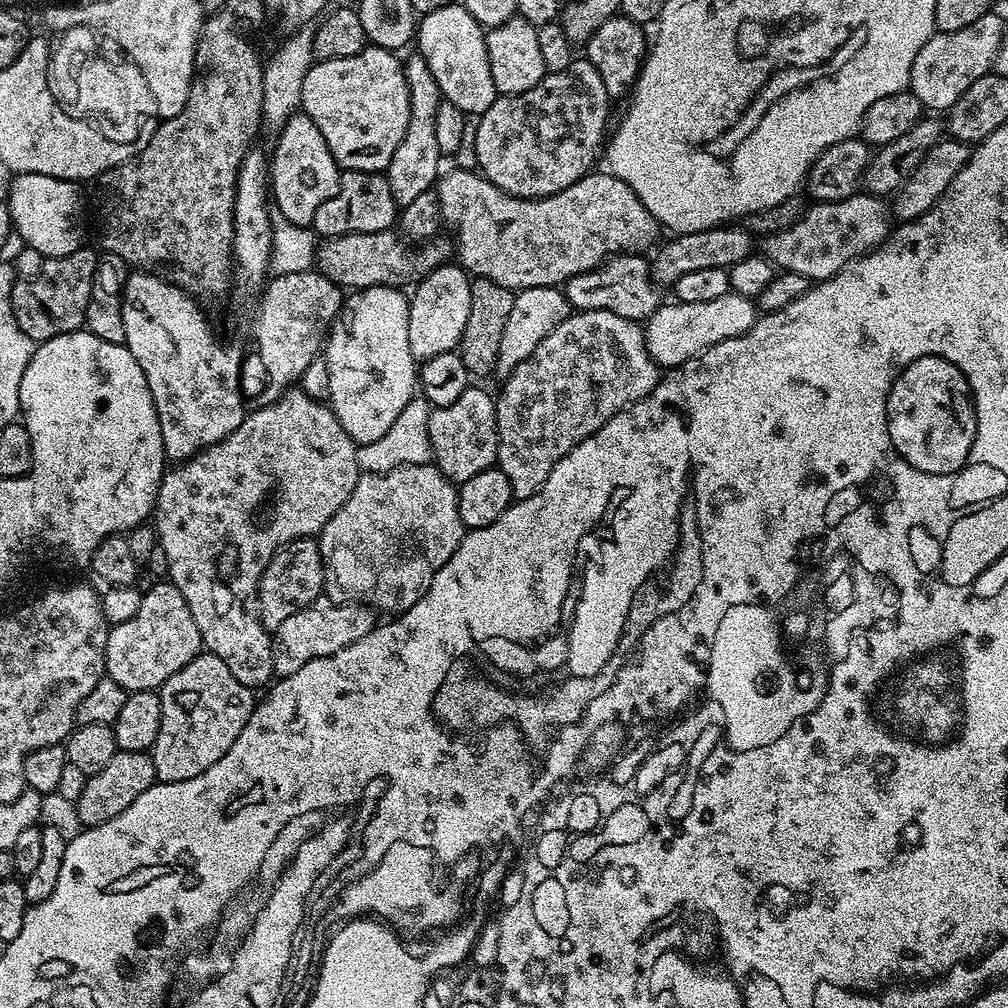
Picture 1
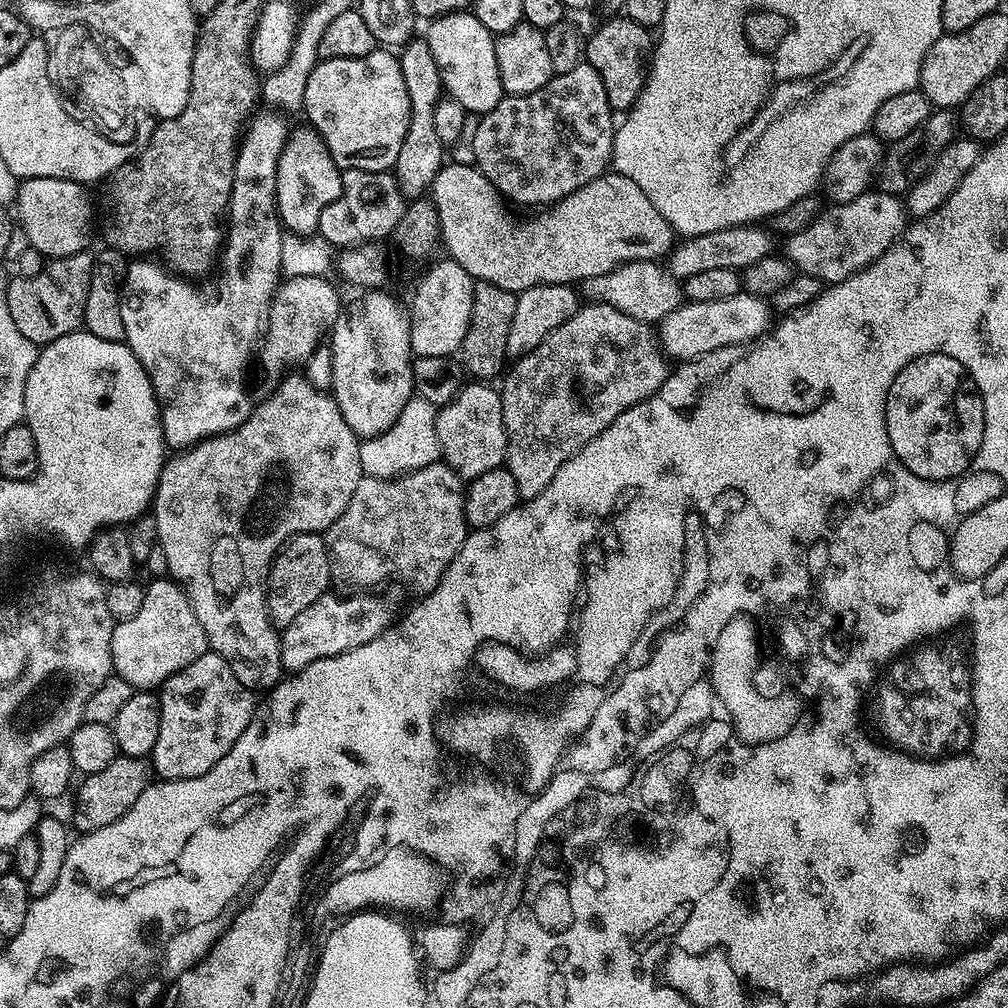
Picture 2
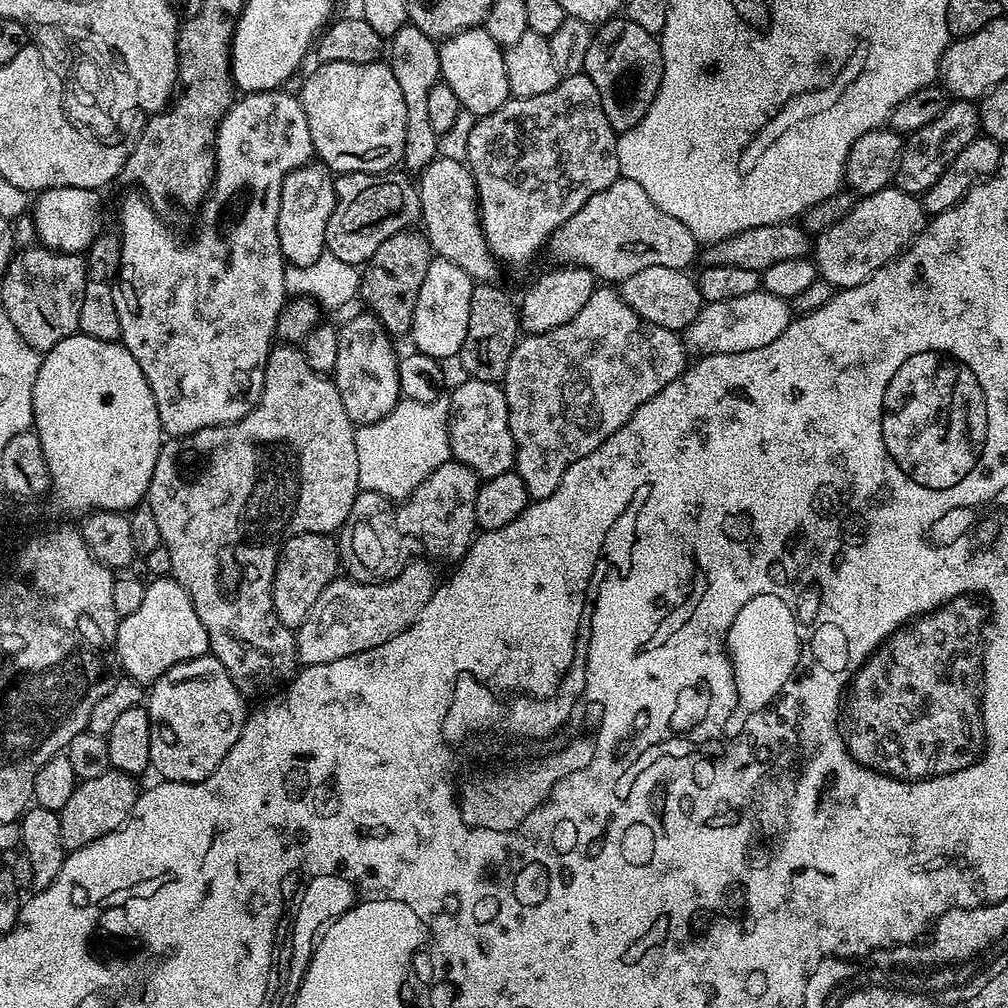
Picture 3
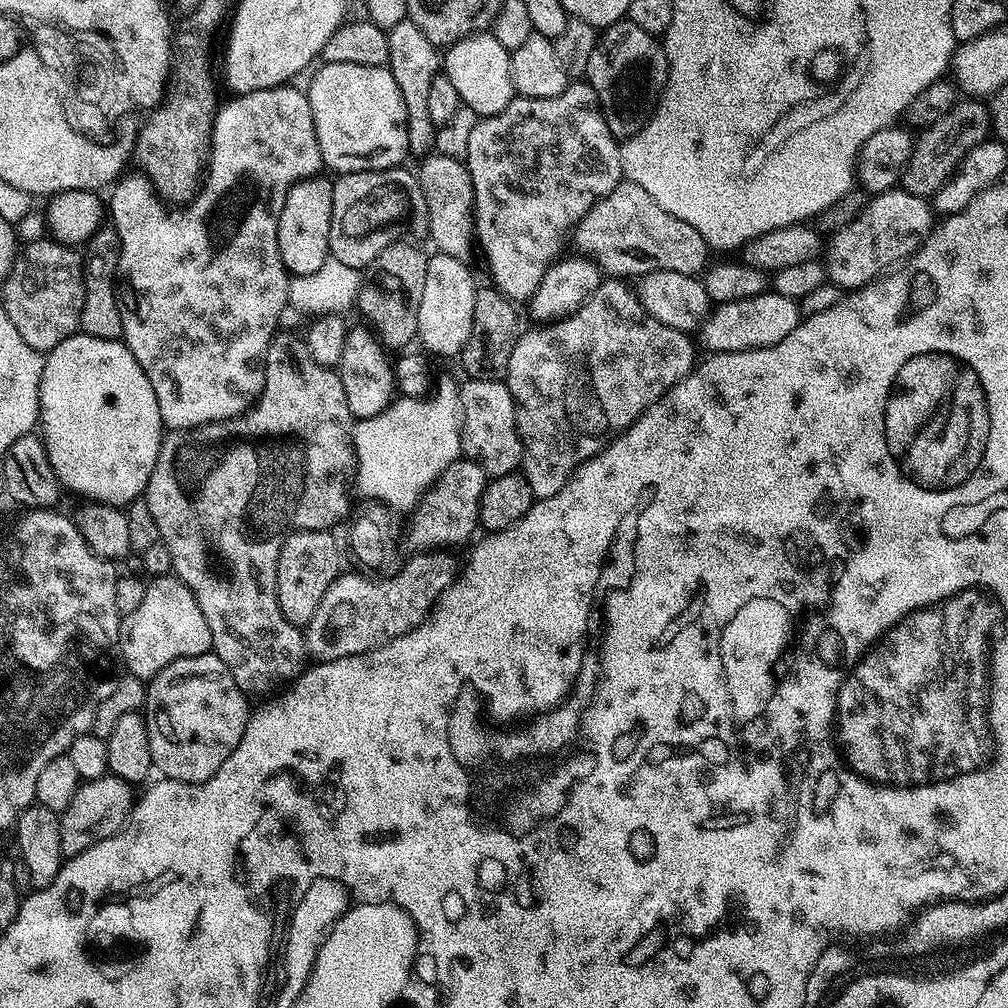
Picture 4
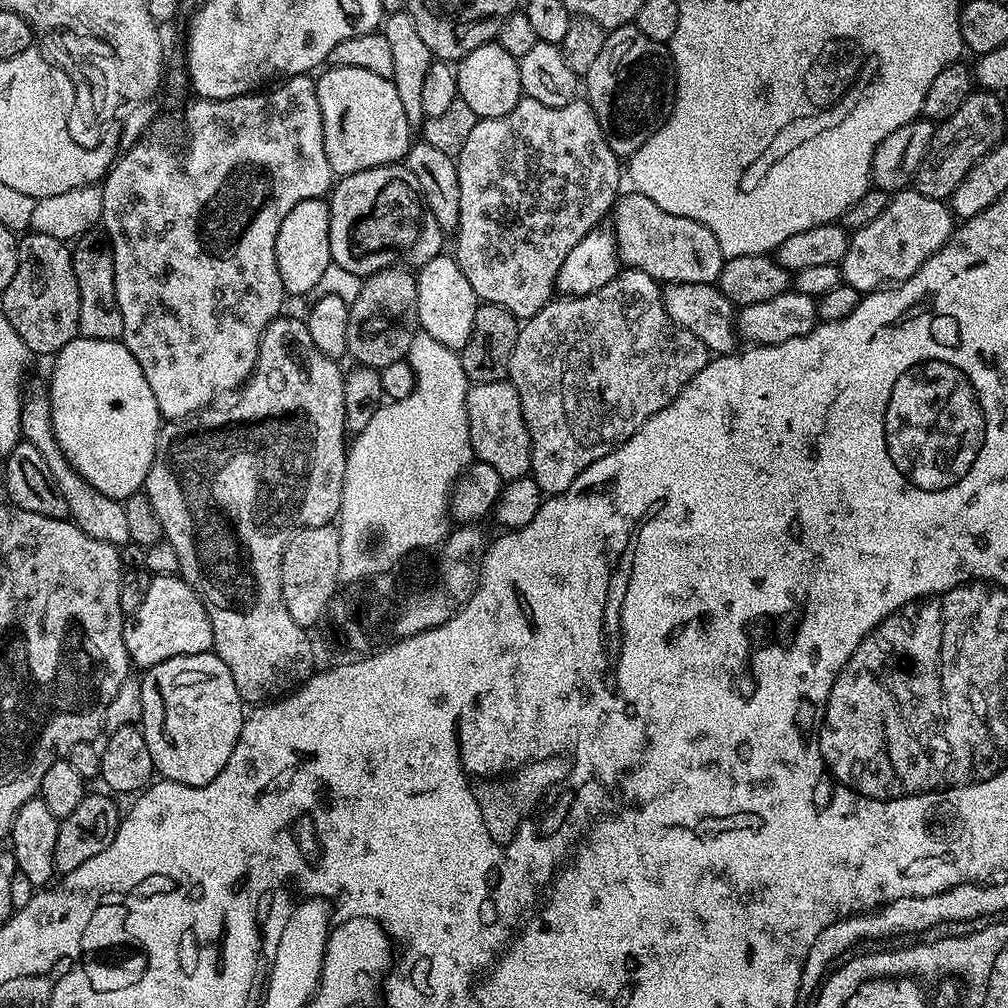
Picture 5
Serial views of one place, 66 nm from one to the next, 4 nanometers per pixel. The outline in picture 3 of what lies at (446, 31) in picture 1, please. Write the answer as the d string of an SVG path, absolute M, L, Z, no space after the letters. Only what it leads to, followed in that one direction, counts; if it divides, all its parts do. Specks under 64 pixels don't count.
M483 26L468 28L465 32L455 32L439 45L440 75L443 83L454 90L461 109L472 112L479 118L498 110L510 98L504 49Z

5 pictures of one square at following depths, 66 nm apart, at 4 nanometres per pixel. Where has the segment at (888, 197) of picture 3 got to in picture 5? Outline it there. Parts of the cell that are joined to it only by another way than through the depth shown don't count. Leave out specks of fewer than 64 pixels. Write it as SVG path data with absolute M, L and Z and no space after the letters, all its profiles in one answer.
M914 190L895 193L874 222L849 235L848 249L839 263L843 283L867 294L893 282L908 280L922 262L929 260L949 240L953 231L952 209L945 201L926 198Z

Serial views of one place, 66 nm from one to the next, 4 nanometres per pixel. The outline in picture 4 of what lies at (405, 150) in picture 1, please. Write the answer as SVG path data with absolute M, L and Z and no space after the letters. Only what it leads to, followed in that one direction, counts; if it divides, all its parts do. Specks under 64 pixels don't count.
M405 19L388 31L388 41L390 42L390 58L387 67L394 75L395 82L403 94L403 101L406 102L407 110L407 130L408 130L408 150L416 158L423 158L436 147L436 129L430 118L430 109L427 107L427 97L433 78L439 75L442 58L437 48L430 42L421 28L410 19Z

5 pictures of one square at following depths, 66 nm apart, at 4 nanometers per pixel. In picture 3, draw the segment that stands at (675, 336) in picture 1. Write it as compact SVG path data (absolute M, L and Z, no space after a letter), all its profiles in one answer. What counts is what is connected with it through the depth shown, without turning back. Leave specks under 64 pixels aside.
M763 290L754 294L742 294L742 298L730 298L726 302L705 304L688 328L683 329L682 339L685 349L693 352L693 357L714 354L738 354L746 350L758 350L770 346L782 330L794 319L789 301L774 298L774 294Z

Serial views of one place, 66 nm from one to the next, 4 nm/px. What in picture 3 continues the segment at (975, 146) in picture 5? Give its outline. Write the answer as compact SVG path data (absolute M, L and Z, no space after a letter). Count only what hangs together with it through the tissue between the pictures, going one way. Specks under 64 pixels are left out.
M953 99L944 112L934 118L934 122L922 126L922 130L907 133L904 153L900 156L900 165L896 171L895 187L919 197L930 190L938 178L942 178L942 170L946 170L946 166L950 166L950 162L954 162L954 158L958 158L958 154L962 154L962 150L966 150L966 146L970 146L970 142L974 142L974 138L979 135L979 107L970 100Z

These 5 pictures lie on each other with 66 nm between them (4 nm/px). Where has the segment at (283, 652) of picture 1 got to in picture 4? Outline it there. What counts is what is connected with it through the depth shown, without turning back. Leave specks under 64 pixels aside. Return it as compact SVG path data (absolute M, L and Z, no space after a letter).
M424 550L420 556L412 556L404 565L397 567L396 579L387 583L368 583L354 577L354 571L341 571L340 576L322 594L322 602L318 602L318 610L314 610L314 618L303 629L304 642L309 653L316 655L317 661L337 660L354 654L369 652L388 644L394 638L412 632L431 617L434 609L439 605L440 596L458 580L458 564L448 550Z

